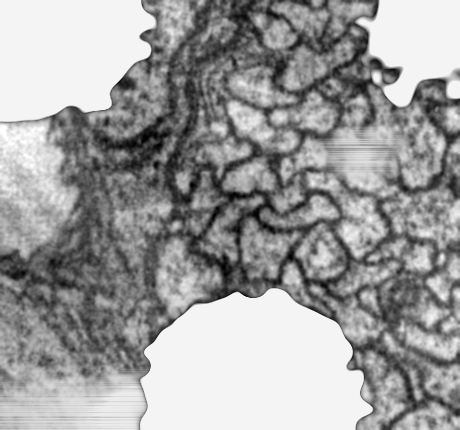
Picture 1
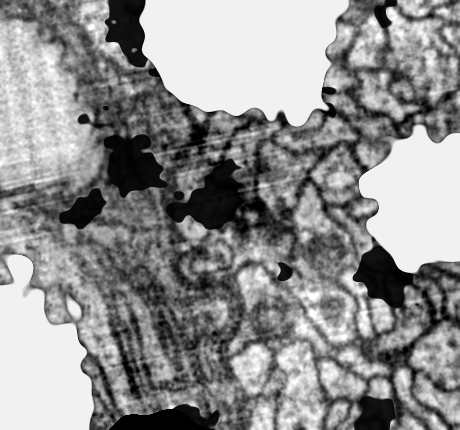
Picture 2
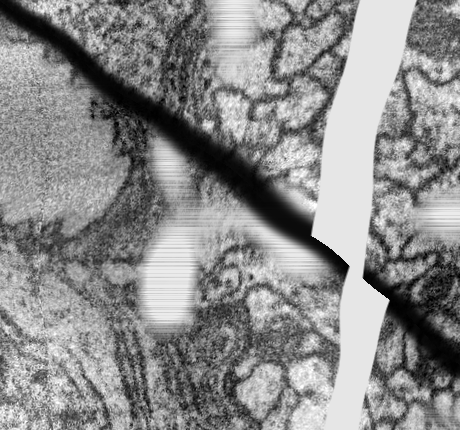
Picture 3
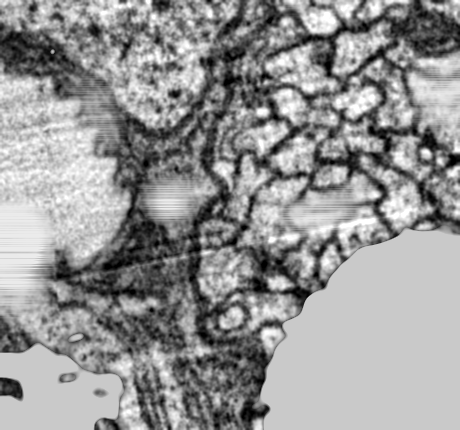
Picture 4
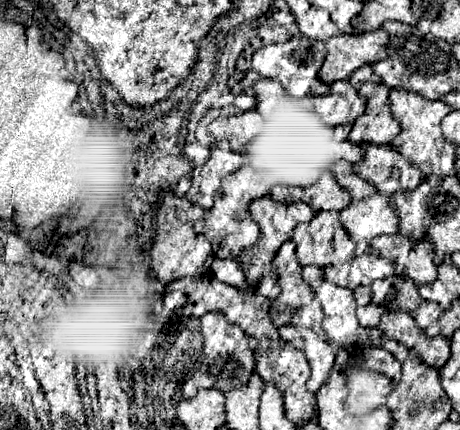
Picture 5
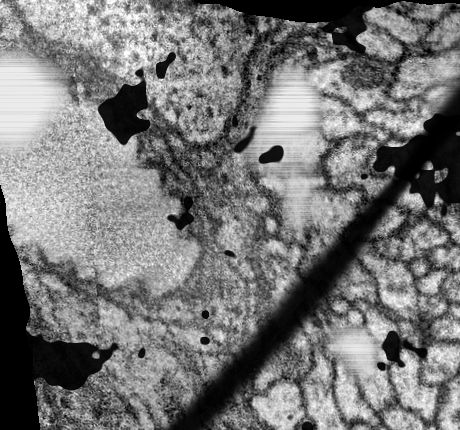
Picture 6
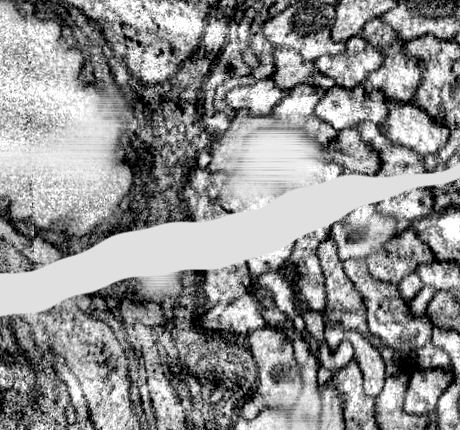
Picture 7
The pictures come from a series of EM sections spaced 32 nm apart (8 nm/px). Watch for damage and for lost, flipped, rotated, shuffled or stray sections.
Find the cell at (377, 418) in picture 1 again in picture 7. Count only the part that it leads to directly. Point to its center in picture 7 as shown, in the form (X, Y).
(423, 390)

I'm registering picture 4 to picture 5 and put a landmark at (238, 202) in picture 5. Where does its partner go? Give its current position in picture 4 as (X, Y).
(277, 212)

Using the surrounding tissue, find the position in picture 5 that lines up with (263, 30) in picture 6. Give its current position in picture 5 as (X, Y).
(225, 9)

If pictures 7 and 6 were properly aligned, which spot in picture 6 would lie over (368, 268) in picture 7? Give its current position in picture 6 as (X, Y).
(381, 248)

